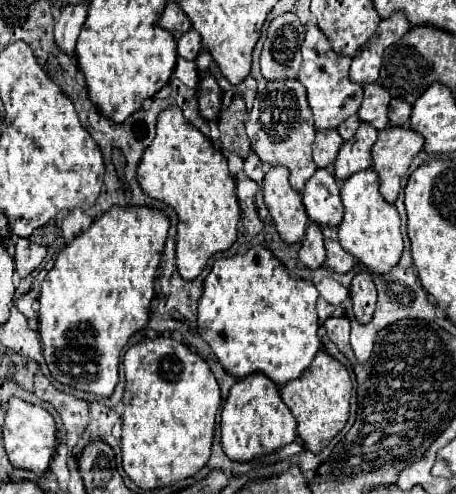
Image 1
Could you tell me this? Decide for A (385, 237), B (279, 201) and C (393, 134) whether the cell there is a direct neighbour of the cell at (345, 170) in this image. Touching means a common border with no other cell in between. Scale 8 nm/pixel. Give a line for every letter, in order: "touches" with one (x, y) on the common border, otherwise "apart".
A: touches (355, 173)
B: apart
C: touches (372, 148)

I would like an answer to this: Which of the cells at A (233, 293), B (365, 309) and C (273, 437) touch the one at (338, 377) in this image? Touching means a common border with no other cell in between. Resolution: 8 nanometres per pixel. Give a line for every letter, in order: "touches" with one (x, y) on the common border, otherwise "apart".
A: touches (305, 371)
B: apart
C: touches (290, 411)

